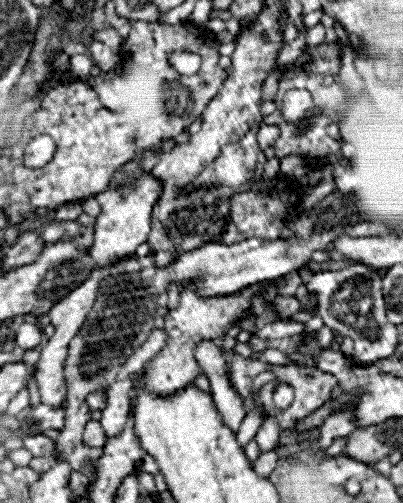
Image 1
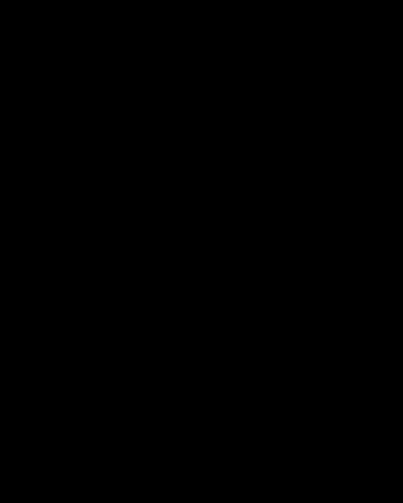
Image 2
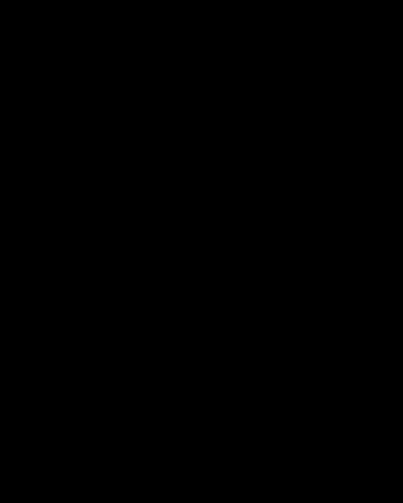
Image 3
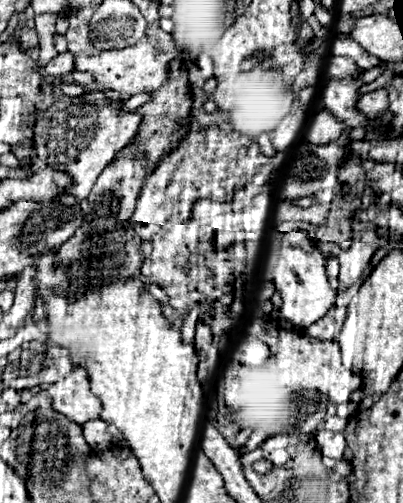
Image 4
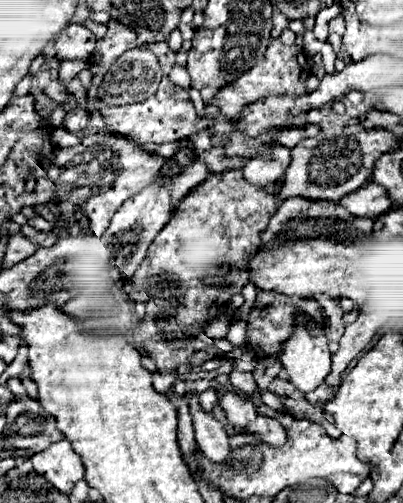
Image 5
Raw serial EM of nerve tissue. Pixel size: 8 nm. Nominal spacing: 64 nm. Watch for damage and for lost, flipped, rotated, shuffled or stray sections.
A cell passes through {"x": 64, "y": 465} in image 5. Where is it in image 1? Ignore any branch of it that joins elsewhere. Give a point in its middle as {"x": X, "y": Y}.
{"x": 118, "y": 408}

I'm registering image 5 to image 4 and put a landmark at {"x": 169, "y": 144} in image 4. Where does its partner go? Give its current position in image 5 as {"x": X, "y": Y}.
{"x": 179, "y": 196}

